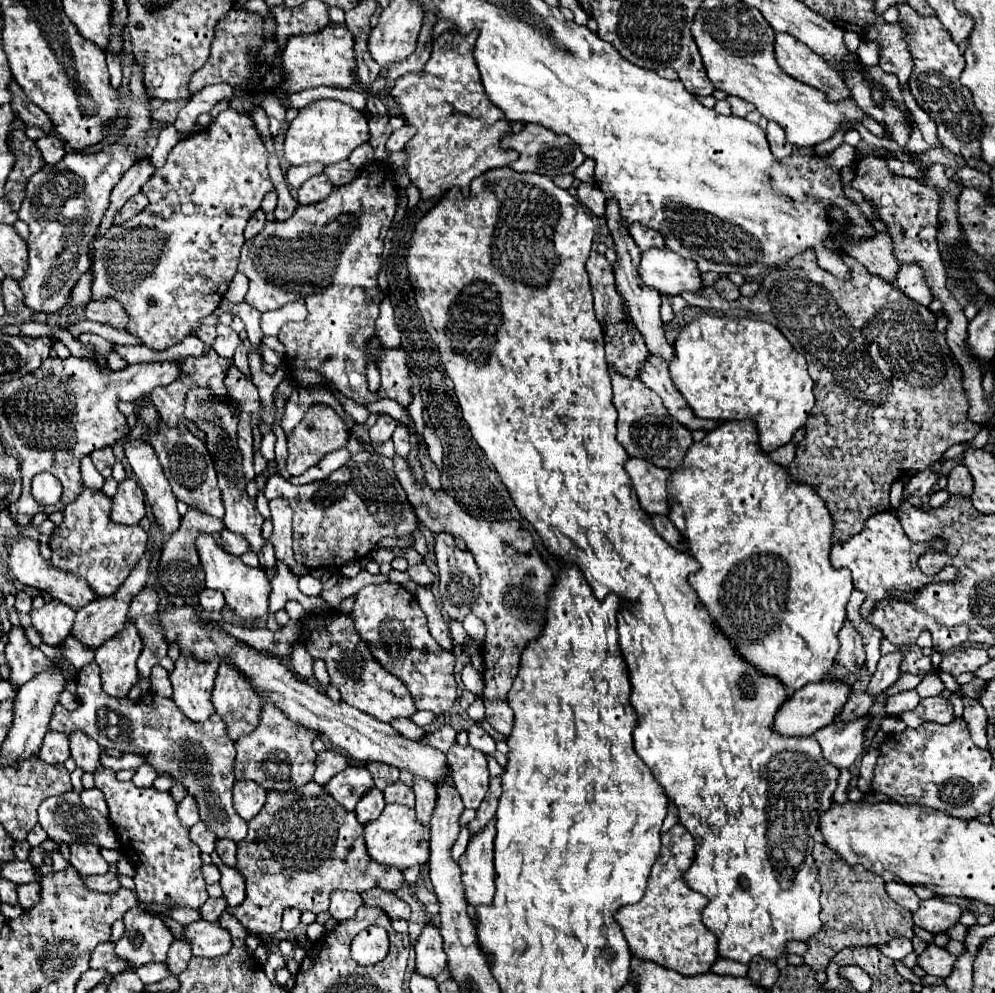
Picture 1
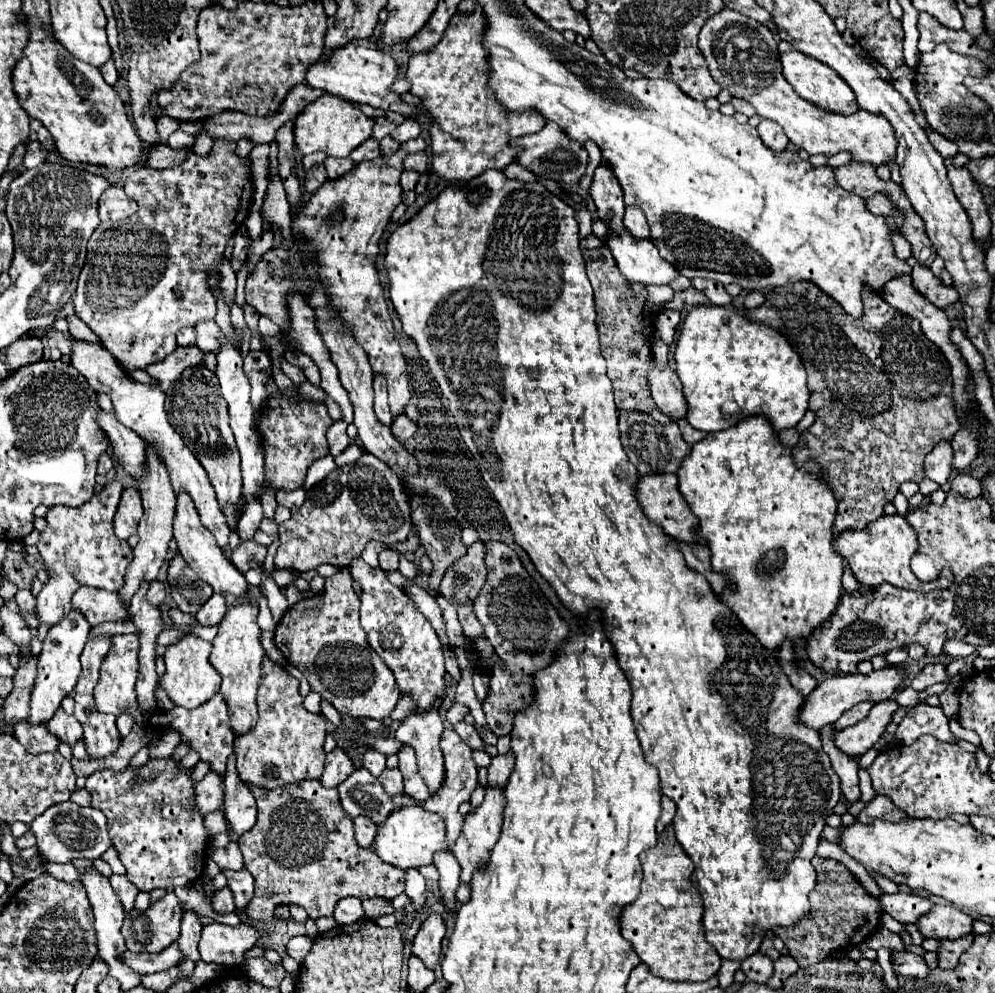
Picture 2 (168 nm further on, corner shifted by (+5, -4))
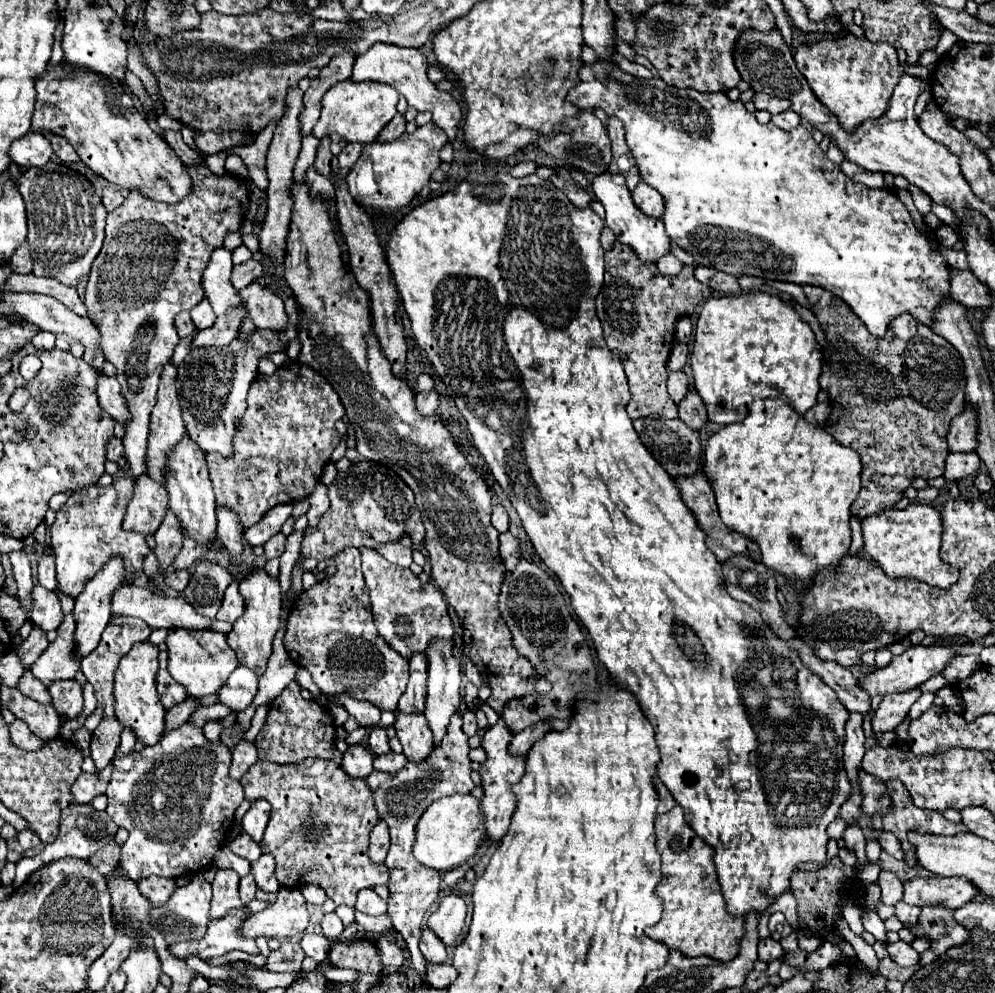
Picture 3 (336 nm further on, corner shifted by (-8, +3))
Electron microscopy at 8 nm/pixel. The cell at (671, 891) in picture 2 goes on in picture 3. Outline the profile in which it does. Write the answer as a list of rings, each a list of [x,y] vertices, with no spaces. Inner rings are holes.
[[[679,806],[663,816],[657,816],[655,828],[657,850],[663,862],[663,878],[655,892],[663,900],[663,916],[653,928],[647,928],[645,934],[665,944],[669,950],[679,950],[687,958],[709,956],[719,962],[733,960],[739,950],[739,940],[743,938],[743,920],[727,916],[715,866],[711,864],[713,848],[695,836]]]

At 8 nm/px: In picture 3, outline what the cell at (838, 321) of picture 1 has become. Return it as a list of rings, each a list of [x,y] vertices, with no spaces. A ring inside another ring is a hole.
[[[809,284],[803,292],[827,340],[819,384],[829,392],[831,414],[821,428],[861,456],[861,492],[851,514],[857,518],[879,514],[893,508],[915,478],[943,476],[949,454],[945,436],[951,420],[965,410],[959,354],[907,312],[893,318],[883,338],[875,338],[835,294]]]

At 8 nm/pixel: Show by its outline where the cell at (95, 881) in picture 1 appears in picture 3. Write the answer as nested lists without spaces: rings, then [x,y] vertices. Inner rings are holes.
[[[149,876],[137,882],[137,888],[143,896],[147,896],[147,900],[151,900],[151,904],[165,904],[167,896],[171,896],[171,892],[175,890],[175,882],[169,878],[159,878],[159,876]]]

